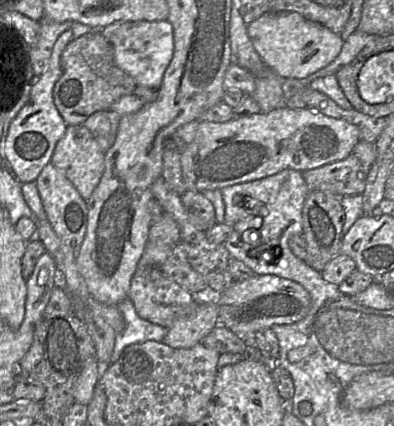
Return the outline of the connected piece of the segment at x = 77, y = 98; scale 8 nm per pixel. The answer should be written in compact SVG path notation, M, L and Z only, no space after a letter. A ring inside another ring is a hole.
M94 30L73 39L61 56L62 75L53 89L53 101L61 117L69 125L83 125L93 113L109 110L113 103L131 94L134 80L114 62L111 44Z

